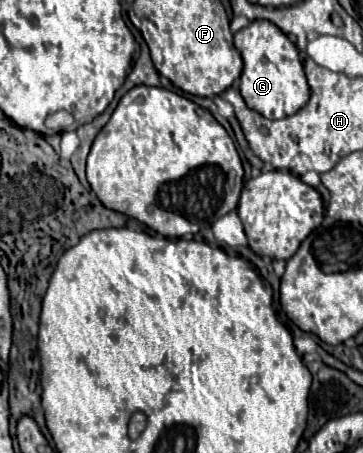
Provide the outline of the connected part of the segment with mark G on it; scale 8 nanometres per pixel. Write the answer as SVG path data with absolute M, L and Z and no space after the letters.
M254 20L234 34L234 46L242 54L244 70L240 78L240 92L248 108L264 118L286 118L298 112L310 98L310 88L304 76L304 66L298 48L288 36L268 20Z

